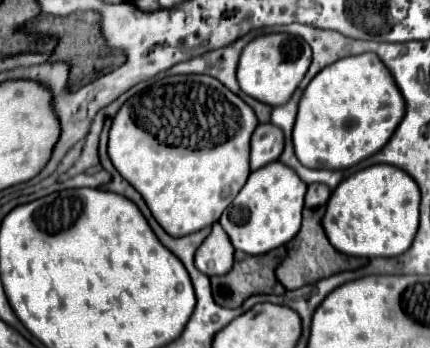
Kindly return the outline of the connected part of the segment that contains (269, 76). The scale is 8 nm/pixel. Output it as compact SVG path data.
M267 33L249 41L241 51L237 65L237 81L243 93L275 107L291 99L293 91L305 77L309 65L311 65L311 47L301 37L289 33Z

